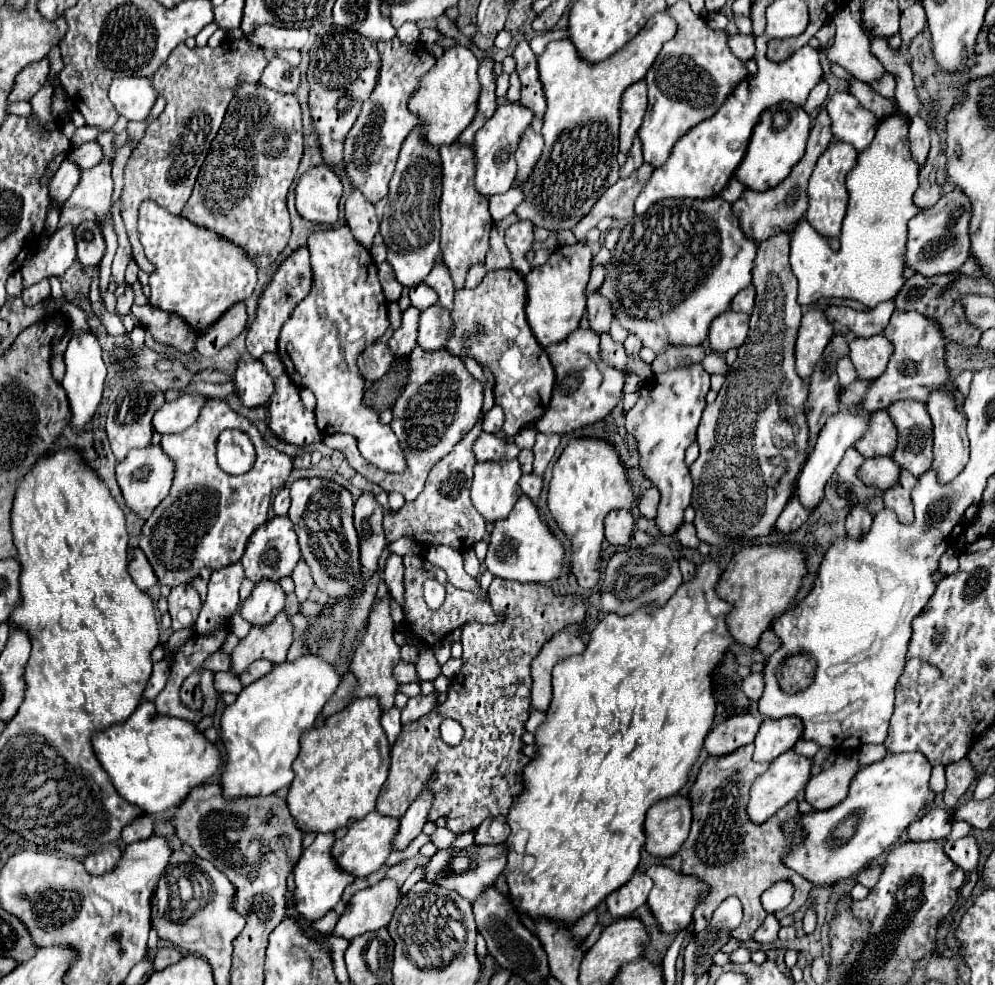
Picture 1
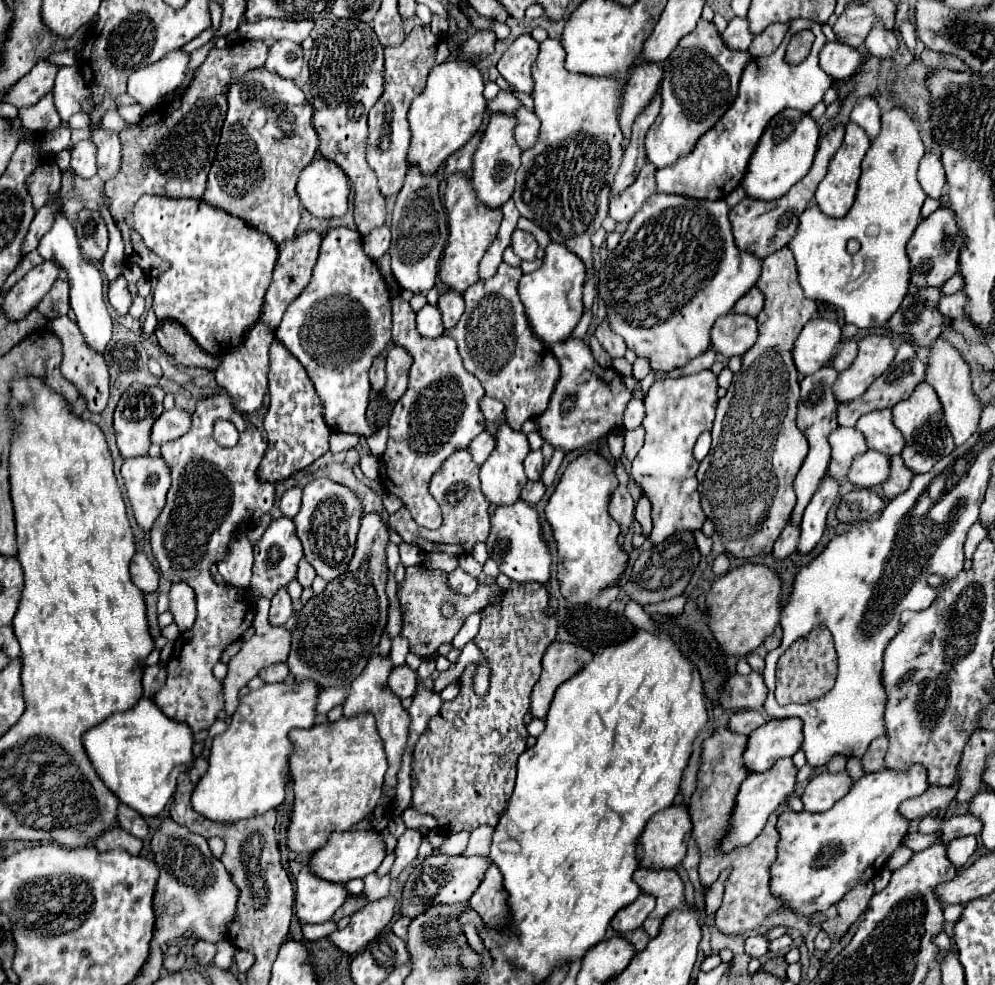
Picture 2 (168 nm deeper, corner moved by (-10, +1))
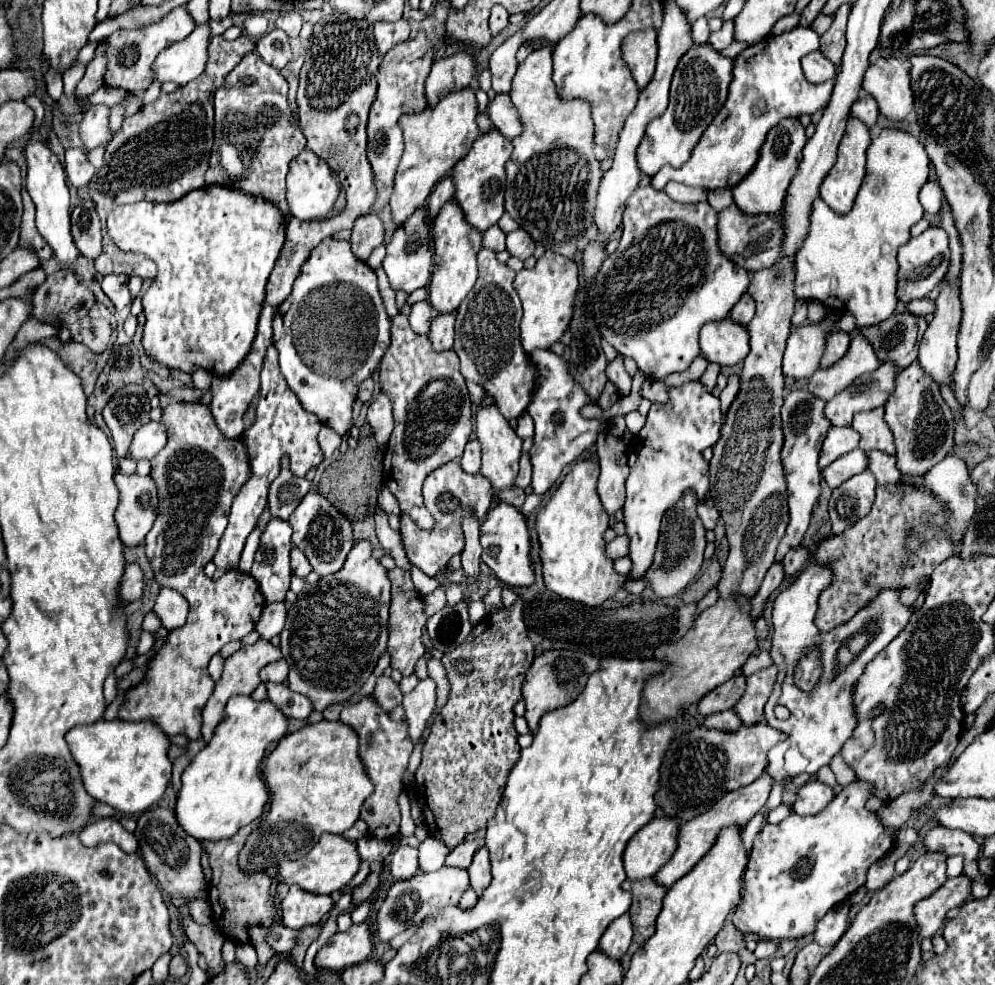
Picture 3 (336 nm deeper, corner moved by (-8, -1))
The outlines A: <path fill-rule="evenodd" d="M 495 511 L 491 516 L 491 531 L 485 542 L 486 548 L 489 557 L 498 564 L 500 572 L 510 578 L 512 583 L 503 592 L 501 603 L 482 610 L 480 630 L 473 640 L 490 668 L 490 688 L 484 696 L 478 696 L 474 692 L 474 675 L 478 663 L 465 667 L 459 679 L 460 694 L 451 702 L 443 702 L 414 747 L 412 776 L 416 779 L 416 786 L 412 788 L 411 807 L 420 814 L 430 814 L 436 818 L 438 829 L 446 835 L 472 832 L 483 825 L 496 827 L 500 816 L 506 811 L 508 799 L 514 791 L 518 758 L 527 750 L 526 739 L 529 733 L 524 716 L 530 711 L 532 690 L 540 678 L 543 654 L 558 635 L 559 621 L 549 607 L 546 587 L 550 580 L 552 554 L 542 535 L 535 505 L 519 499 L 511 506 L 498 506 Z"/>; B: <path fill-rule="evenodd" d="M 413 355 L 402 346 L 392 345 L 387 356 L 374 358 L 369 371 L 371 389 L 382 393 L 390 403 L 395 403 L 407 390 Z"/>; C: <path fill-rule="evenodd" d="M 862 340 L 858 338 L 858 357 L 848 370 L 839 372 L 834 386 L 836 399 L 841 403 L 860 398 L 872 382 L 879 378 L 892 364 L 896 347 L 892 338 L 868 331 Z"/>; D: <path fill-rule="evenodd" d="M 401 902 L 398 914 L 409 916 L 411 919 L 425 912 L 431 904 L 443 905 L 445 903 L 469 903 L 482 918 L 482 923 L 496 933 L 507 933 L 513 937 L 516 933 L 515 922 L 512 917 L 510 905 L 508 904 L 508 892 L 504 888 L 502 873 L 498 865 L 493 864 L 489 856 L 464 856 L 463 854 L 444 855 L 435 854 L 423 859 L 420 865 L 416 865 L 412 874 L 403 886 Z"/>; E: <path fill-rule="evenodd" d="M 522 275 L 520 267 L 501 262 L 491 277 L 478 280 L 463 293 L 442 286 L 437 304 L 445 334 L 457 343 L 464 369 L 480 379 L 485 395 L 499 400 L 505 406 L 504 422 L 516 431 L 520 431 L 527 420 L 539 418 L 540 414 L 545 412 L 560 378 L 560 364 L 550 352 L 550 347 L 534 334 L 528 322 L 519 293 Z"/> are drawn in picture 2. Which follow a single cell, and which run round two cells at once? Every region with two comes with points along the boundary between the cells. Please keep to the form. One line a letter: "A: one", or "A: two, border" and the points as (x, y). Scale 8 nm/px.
A: two, border (512, 581), (535, 581), (545, 586)
B: two, border (385, 357), (386, 381), (381, 392)
C: one
D: two, border (491, 862), (476, 886), (474, 893), (467, 900), (468, 902)
E: two, border (463, 293), (464, 310), (458, 321), (445, 331)

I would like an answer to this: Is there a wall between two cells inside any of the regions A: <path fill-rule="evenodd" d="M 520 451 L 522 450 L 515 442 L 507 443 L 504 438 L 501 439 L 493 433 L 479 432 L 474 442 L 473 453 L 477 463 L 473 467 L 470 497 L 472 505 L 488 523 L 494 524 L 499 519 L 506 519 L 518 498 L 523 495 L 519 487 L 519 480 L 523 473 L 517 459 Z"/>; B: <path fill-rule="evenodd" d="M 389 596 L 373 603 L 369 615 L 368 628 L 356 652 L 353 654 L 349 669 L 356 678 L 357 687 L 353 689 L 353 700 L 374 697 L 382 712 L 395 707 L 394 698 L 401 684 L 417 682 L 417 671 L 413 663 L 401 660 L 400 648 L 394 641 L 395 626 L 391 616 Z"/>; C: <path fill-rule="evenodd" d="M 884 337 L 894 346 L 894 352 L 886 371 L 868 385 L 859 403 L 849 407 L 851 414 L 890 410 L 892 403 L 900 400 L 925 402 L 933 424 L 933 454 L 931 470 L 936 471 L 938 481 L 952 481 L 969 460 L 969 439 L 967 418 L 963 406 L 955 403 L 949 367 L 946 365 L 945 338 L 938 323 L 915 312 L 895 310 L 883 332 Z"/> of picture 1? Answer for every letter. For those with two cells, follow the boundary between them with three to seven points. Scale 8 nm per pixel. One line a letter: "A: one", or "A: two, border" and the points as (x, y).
A: two, border (516, 458), (504, 457), (497, 460), (477, 462)
B: two, border (400, 659), (392, 670), (392, 676), (399, 685)
C: two, border (951, 389), (935, 388), (925, 402)

